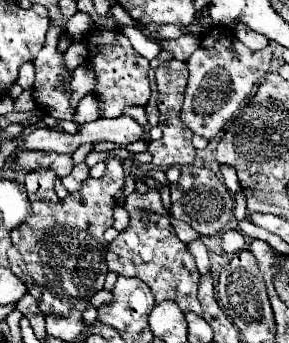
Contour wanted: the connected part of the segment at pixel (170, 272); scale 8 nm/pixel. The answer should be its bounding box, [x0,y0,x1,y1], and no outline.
[105,186,203,316]

